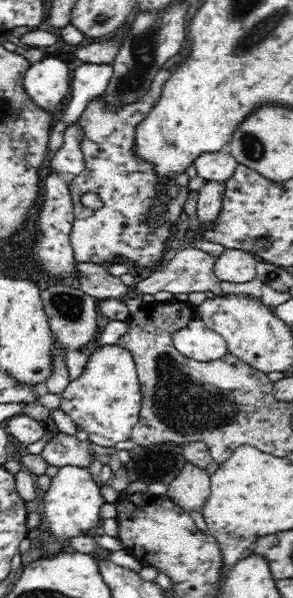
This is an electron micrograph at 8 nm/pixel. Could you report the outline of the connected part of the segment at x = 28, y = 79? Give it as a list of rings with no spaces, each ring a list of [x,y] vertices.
[[[47,57],[27,69],[23,79],[24,91],[36,106],[52,113],[70,89],[70,75],[64,60]]]

